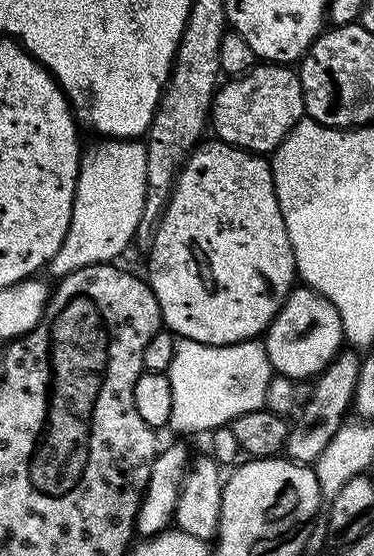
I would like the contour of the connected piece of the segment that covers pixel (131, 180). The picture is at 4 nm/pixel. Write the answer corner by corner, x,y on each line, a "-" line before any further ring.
102,138
94,147
86,146
81,157
81,167
77,170
77,188
71,213
71,225
59,253
47,265
53,277
65,275
68,271
83,269
87,265
114,262
134,242
137,226
141,224
141,214
145,204
147,189
147,153
145,144
132,139

